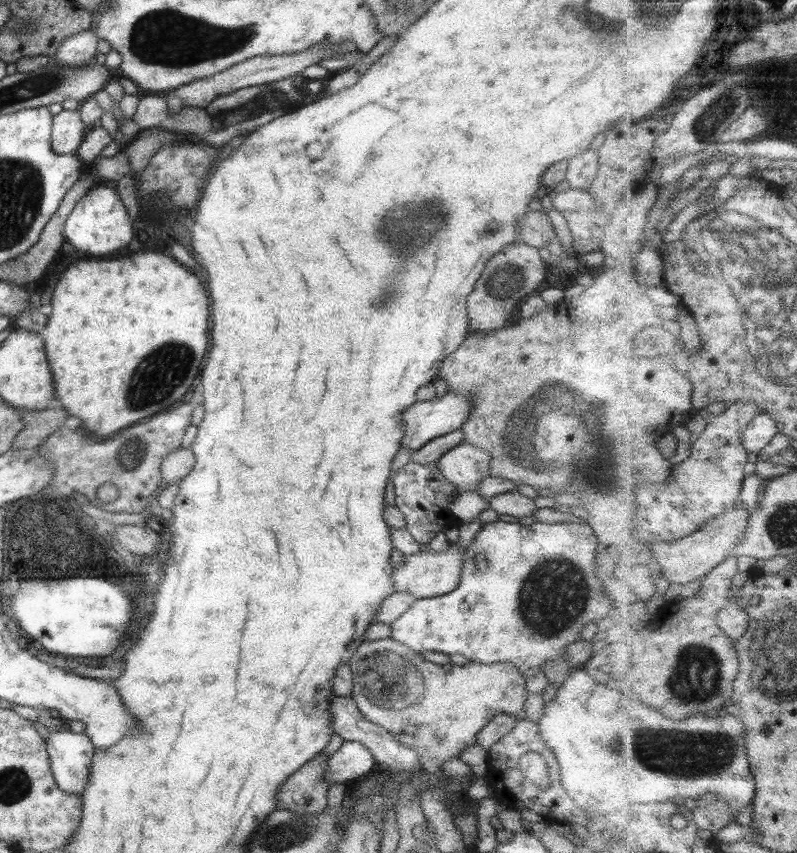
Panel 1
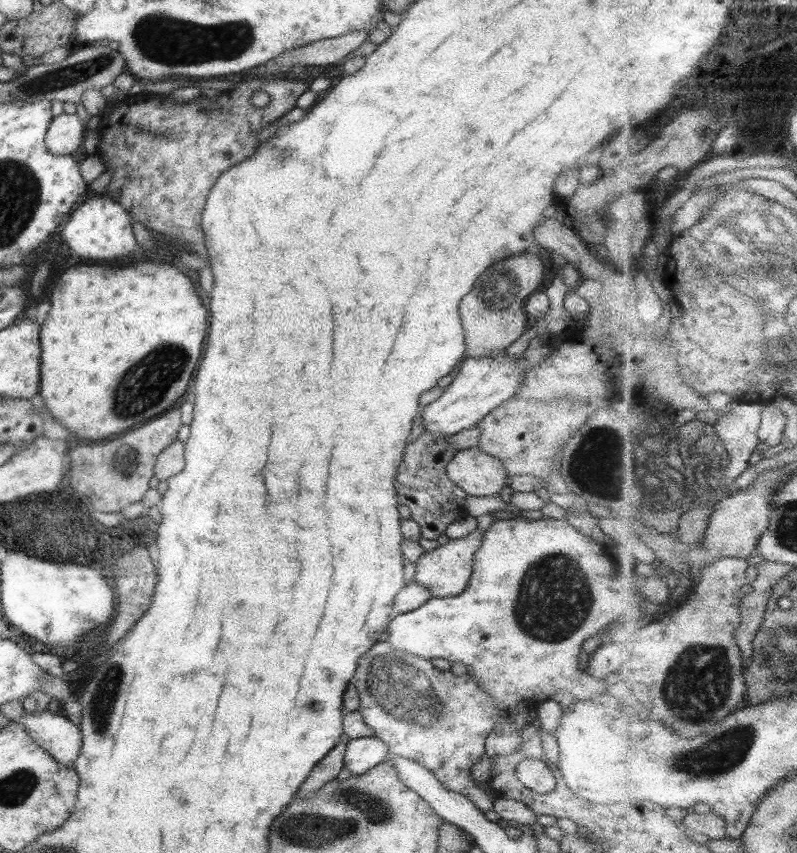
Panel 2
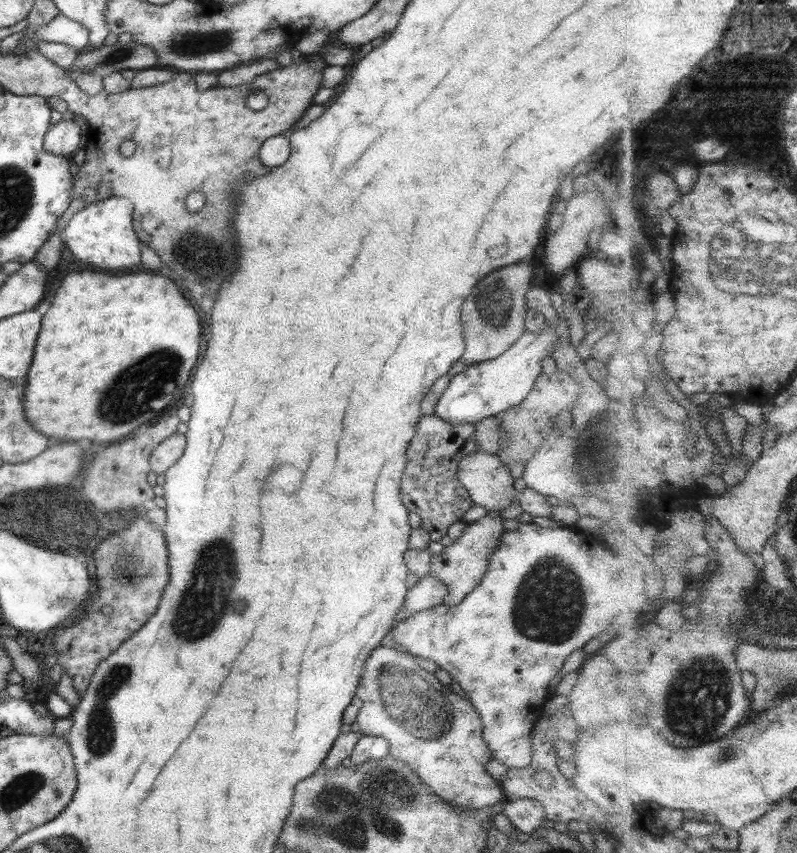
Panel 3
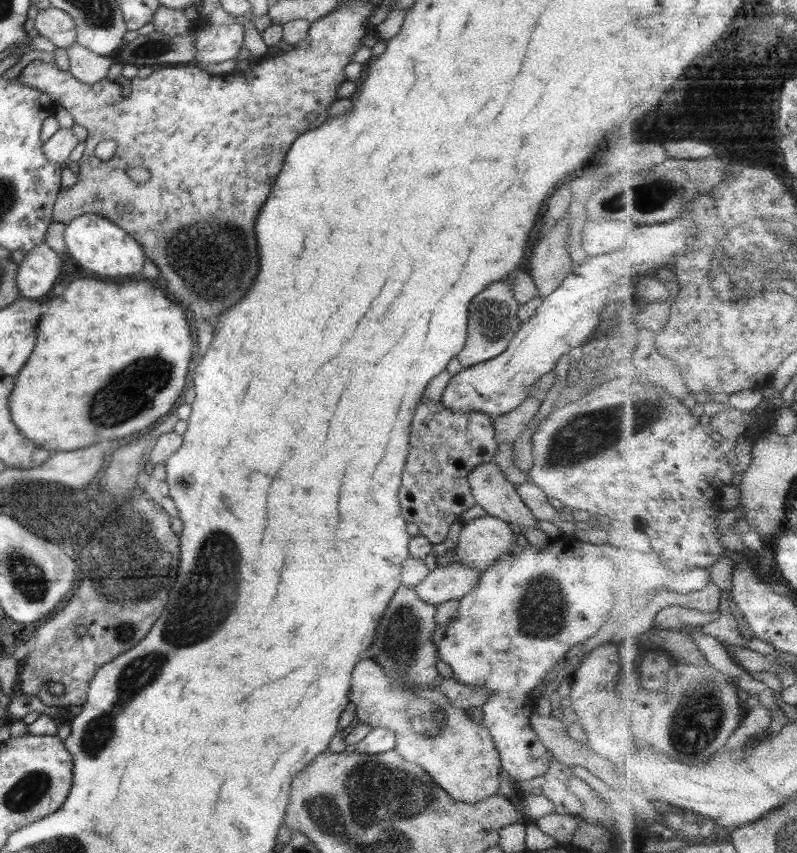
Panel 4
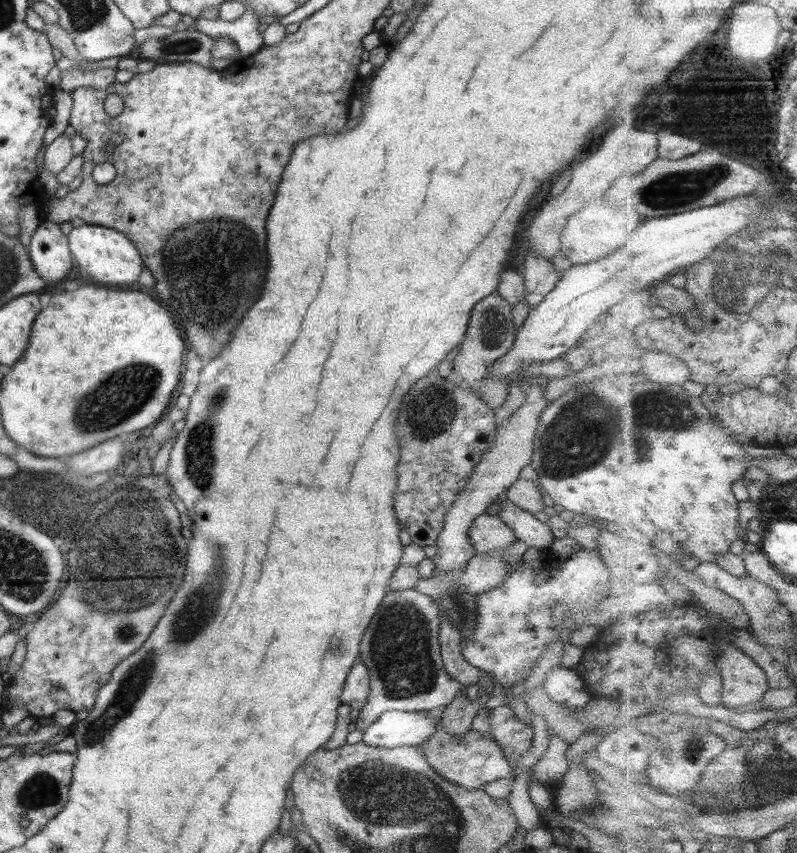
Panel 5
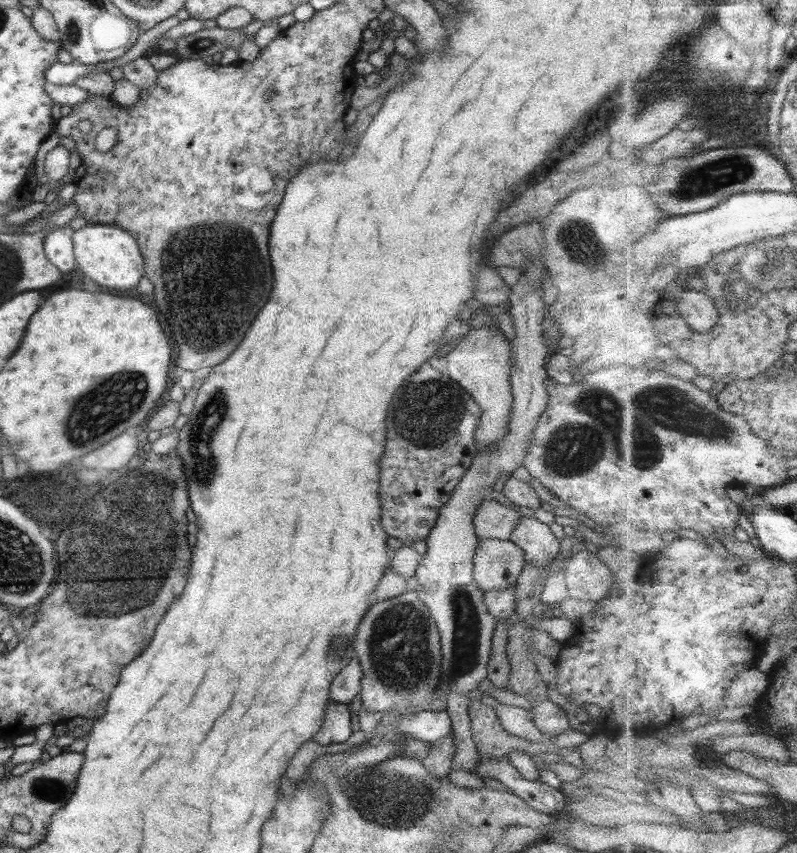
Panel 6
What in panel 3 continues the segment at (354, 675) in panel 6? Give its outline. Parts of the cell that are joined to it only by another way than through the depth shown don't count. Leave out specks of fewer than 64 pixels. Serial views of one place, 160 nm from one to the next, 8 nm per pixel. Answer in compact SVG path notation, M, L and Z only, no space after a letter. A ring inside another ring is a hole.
M385 646L375 648L369 654L354 690L354 696L362 702L356 714L359 733L384 738L388 744L388 755L406 764L423 785L449 806L485 810L503 802L500 786L484 769L484 764L491 759L491 753L483 742L482 720L474 706L466 697L454 694L449 686L439 682L434 673L421 669L416 659Z

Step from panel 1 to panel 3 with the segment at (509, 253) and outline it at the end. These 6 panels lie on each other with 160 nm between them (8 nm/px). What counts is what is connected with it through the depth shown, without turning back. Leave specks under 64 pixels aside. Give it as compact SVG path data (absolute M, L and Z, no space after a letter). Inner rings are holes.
M525 260L492 270L475 283L460 306L464 344L460 359L464 363L470 365L497 358L519 340L525 330L523 319L529 314L524 303L524 294L530 289L531 276L531 262Z

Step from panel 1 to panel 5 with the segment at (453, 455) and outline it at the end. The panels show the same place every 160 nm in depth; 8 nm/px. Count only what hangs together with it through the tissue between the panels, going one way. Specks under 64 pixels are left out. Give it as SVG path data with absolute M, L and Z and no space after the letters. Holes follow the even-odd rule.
M499 496L498 498L503 500L499 502L499 512L496 516L513 532L516 540L538 551L550 548L554 538L545 524L539 522L534 515L524 512L509 502L507 497Z

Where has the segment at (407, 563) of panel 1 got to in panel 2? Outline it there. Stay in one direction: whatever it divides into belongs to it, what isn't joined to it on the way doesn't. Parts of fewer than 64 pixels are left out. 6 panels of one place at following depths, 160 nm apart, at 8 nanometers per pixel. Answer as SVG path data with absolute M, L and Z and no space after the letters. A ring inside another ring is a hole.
M475 530L465 537L449 540L444 546L438 545L431 552L423 552L414 562L415 574L413 574L413 583L421 585L422 588L429 591L431 598L457 596L469 584L472 572L472 558L477 549L479 549L482 538L483 533Z

